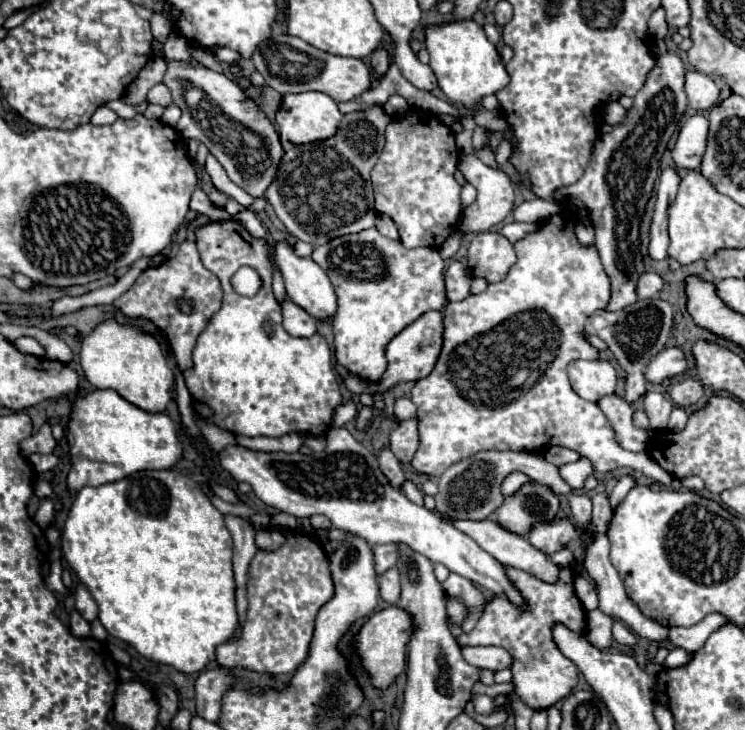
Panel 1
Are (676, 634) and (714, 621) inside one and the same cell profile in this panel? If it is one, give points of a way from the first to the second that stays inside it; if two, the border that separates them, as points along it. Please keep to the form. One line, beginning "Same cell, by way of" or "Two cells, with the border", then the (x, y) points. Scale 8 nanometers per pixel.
Same cell, by way of (683, 632), (709, 624)

